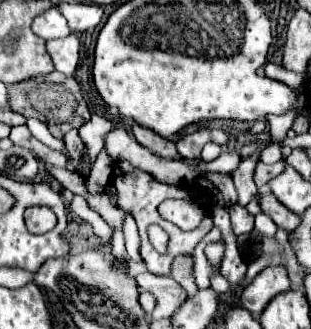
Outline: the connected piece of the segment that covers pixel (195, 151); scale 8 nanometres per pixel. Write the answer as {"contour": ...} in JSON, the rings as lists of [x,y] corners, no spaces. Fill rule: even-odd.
{"contour":[[[204,128],[204,130],[198,130],[194,134],[182,136],[176,143],[176,147],[185,159],[193,160],[194,158],[200,158],[202,148],[204,148],[206,142],[210,142],[210,140],[222,140],[218,144],[226,146],[228,138],[230,136],[224,130],[208,130],[208,128]]]}

